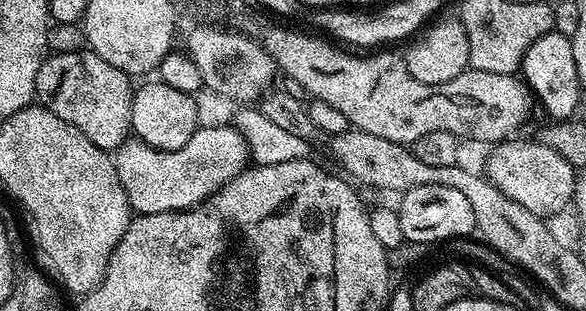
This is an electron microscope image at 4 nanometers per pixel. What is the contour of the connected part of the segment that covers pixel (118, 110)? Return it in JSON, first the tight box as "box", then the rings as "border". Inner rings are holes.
{"box":[35,48,133,152],"border":[[[90,48],[78,54],[51,54],[44,57],[35,81],[35,98],[53,116],[61,116],[65,124],[73,124],[97,148],[114,152],[126,141],[131,130],[131,100],[133,97],[132,75],[113,68],[109,60],[101,60]]]}

